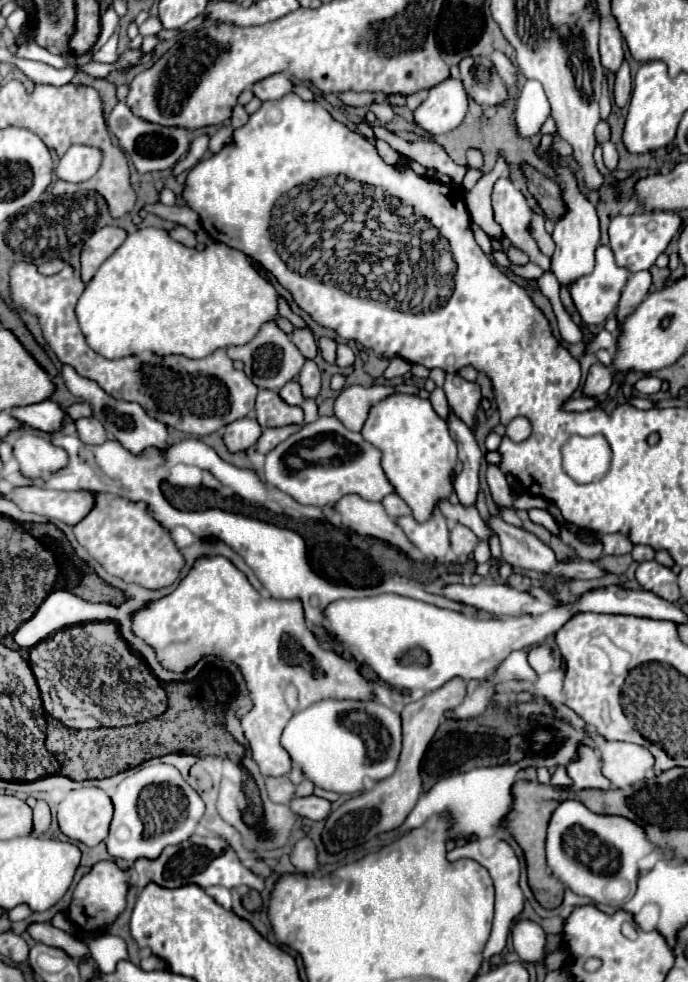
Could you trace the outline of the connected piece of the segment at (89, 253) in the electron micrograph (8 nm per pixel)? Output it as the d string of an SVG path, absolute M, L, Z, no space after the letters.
M104 226L90 236L90 240L84 244L84 250L82 250L84 284L88 284L92 280L92 276L100 268L100 264L120 248L120 244L126 240L126 236L128 234L116 226Z

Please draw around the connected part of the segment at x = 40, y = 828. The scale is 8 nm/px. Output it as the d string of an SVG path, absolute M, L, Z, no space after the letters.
M38 800L34 806L34 832L42 836L50 828L50 808L44 800Z

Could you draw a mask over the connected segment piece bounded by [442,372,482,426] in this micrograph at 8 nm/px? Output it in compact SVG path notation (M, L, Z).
M446 374L444 382L444 392L448 398L448 404L454 408L454 412L468 424L472 426L472 420L476 416L478 404L480 404L480 386L476 382L464 380L460 374Z

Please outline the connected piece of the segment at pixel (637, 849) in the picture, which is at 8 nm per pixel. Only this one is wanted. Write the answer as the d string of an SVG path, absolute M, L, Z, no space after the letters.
M564 800L552 812L546 834L546 864L550 872L574 894L620 908L636 892L638 860L656 846L644 836L644 828L624 816L600 816L578 800Z

